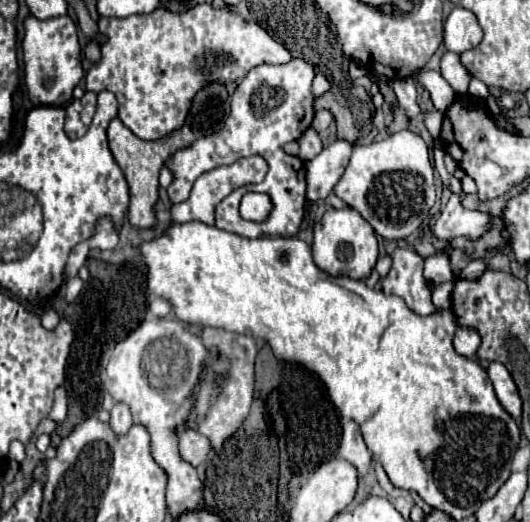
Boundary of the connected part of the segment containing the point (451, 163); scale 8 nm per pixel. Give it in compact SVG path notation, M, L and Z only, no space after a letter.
M445 153L444 162L450 174L452 196L450 196L446 208L442 210L442 216L436 222L434 232L438 238L444 238L444 240L450 240L454 236L478 240L490 230L492 216L488 212L480 212L480 210L466 210L460 204L461 182L454 178L454 170L458 165L448 153Z

